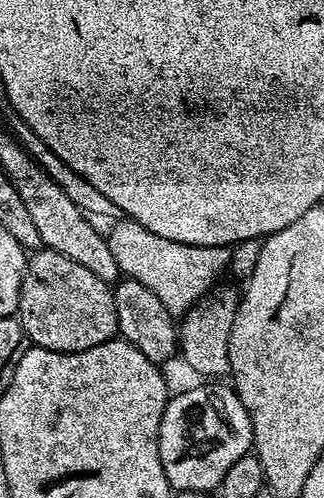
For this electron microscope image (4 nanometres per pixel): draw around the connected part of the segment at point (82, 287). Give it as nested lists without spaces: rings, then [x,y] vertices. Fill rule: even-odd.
[[[41,247],[31,253],[24,270],[24,281],[20,287],[20,307],[18,319],[23,335],[32,339],[37,348],[45,348],[51,352],[81,352],[94,346],[102,346],[102,342],[117,339],[120,327],[116,313],[115,291],[98,274],[86,270],[78,262],[66,258],[66,254],[58,254],[54,250]]]

